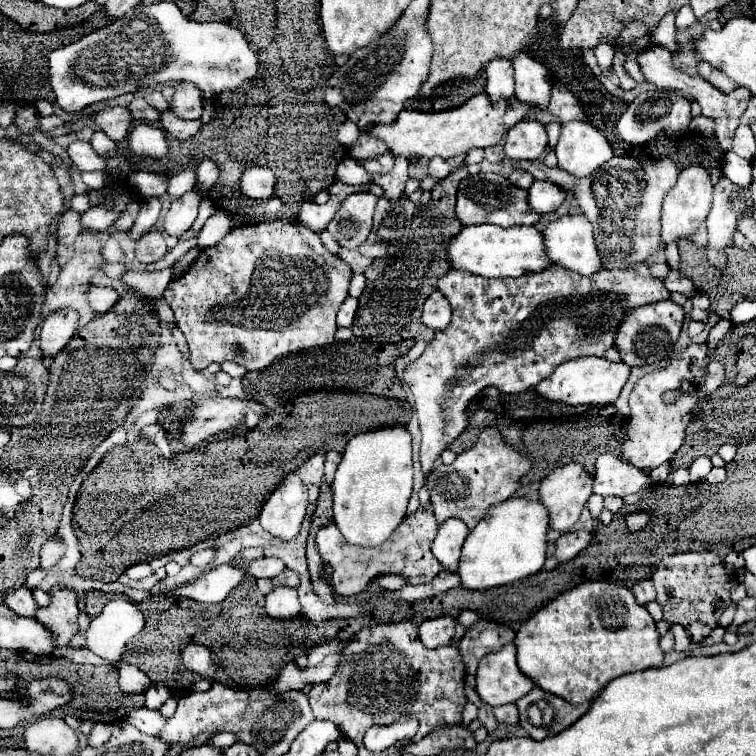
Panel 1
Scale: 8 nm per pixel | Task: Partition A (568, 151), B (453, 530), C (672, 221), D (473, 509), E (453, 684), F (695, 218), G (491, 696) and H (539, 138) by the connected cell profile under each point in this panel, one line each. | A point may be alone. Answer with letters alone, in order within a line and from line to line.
A
B
C F
D
E
G
H

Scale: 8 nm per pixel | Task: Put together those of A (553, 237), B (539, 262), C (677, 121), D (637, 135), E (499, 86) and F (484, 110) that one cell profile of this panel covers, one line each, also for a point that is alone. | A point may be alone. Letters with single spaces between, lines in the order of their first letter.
A
B
C D
E
F

